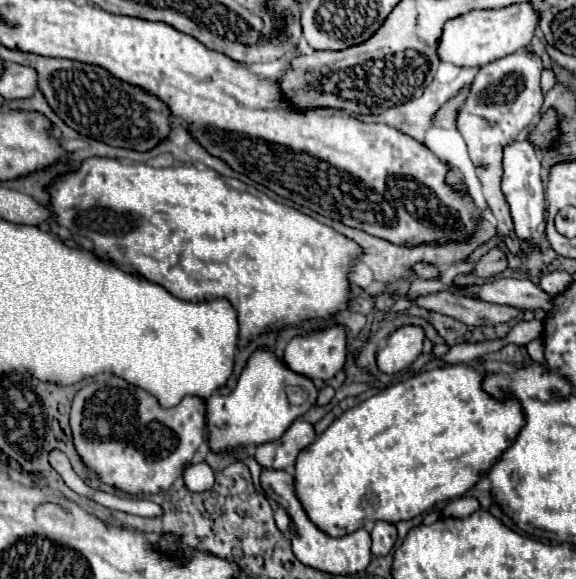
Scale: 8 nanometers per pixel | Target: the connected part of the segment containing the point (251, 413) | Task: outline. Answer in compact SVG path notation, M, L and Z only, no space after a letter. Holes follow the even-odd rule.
M268 347L256 349L246 367L242 369L236 389L228 397L210 397L206 401L206 411L208 411L208 435L212 439L210 447L214 451L222 449L232 449L232 447L244 447L244 445L262 445L268 441L276 441L284 435L284 431L290 427L290 423L304 415L318 397L318 389L310 377L304 377L300 373L290 371L284 361ZM286 385L298 385L304 387L310 397L304 405L296 407L286 401L284 387Z

